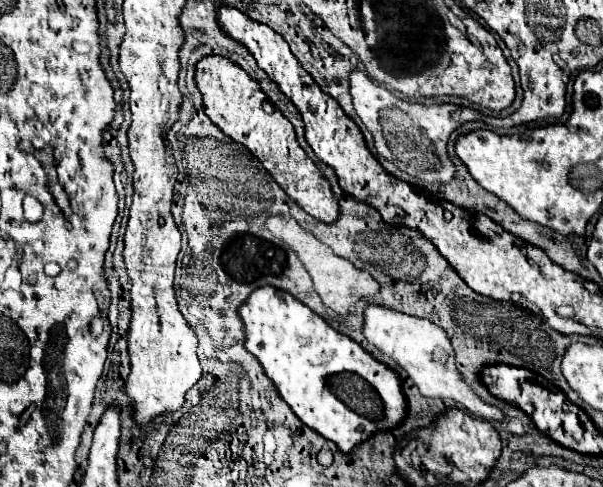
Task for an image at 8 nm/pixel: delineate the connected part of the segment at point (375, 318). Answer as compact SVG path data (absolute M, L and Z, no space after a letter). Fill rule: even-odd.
M369 304L365 308L363 334L371 344L375 344L381 352L391 356L395 362L399 362L399 366L403 366L407 370L409 378L415 382L415 386L419 388L419 392L423 396L455 400L469 414L483 418L483 420L499 420L499 422L505 420L505 414L499 408L483 402L471 390L471 386L467 386L467 382L461 378L461 374L455 366L455 350L443 328L439 328L433 322L423 320L423 318L413 318L413 316L393 312L389 308L383 308L377 304Z

